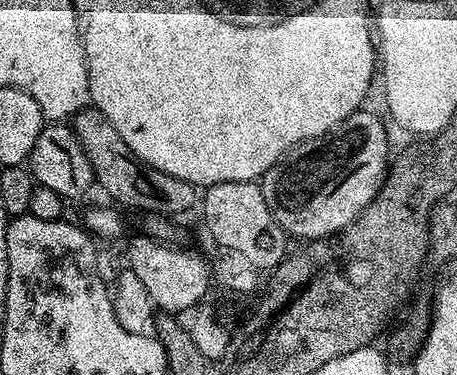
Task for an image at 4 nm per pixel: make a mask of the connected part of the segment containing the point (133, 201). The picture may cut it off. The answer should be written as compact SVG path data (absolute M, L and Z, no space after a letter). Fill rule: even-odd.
M94 105L84 107L73 116L73 130L95 170L95 183L103 186L104 193L116 199L111 201L120 208L136 207L139 211L152 211L150 214L155 217L176 217L182 211L189 210L194 203L196 206L195 184L181 181L169 173L161 173L161 169L153 169L153 165L141 162L137 153L125 145L125 137L113 129L109 117L105 117L105 113L101 113Z

